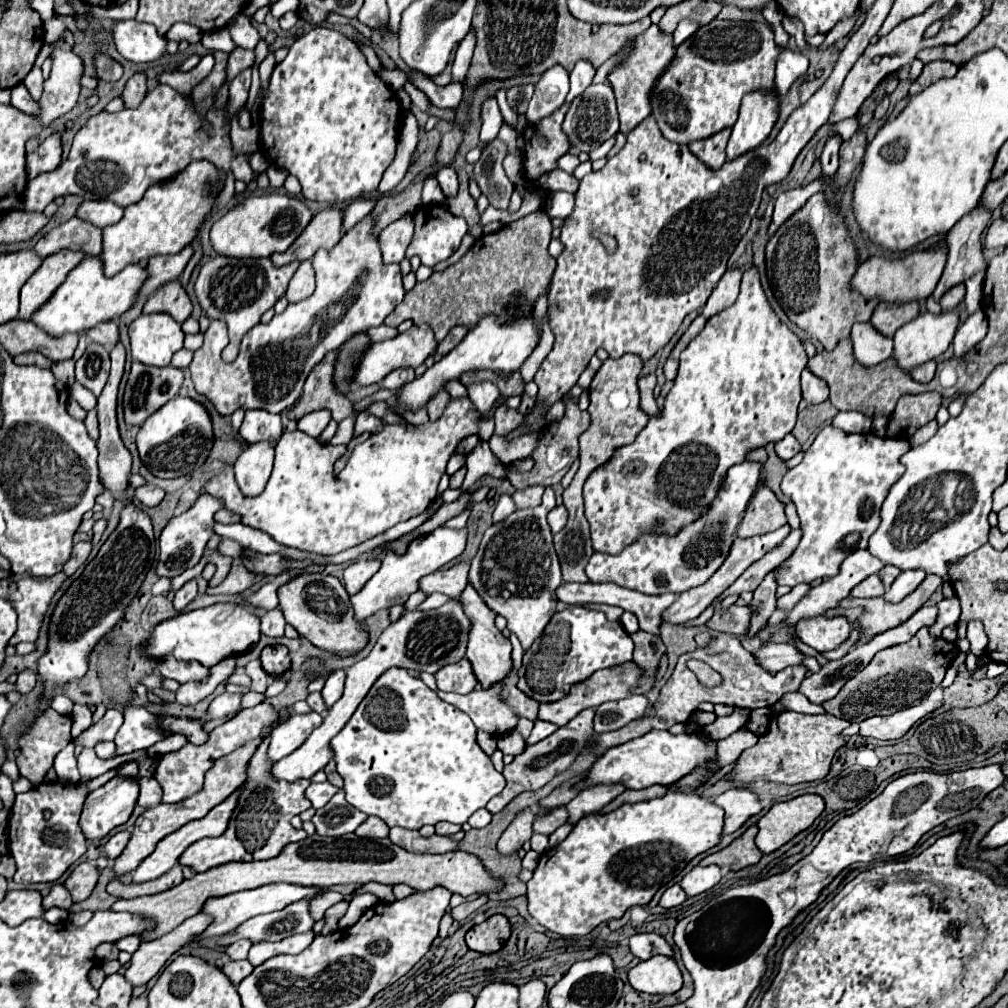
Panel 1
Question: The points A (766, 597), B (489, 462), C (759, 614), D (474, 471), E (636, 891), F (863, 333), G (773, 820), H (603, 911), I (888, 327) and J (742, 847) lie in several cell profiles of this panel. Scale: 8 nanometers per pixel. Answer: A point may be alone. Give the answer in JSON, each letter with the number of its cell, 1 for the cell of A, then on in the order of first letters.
{"A":1,"B":2,"C":1,"D":2,"E":3,"F":4,"G":5,"H":3,"I":6,"J":7}

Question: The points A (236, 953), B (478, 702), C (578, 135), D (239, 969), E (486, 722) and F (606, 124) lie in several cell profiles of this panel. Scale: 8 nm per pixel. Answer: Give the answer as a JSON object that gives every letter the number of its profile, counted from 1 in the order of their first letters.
{"A":1,"B":2,"C":3,"D":4,"E":2,"F":3}

